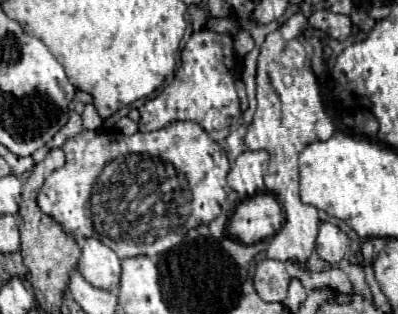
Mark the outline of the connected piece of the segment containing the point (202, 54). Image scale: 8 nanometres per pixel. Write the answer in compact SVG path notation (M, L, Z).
M207 28L193 33L181 52L181 68L175 72L173 82L165 86L165 90L159 96L147 100L139 108L139 130L161 130L175 120L199 122L207 132L229 128L231 124L235 124L241 116L241 108L231 68L225 62L235 62L233 38L229 34L215 34Z

